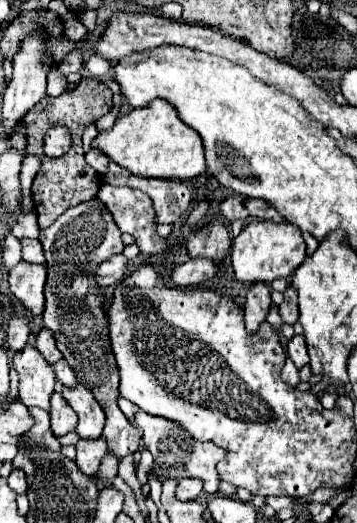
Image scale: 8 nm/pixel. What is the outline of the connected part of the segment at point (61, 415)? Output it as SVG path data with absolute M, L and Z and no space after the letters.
M56 388L52 394L52 406L50 406L50 426L56 436L64 436L66 432L76 428L76 414L70 408L70 404L64 400L62 392Z

